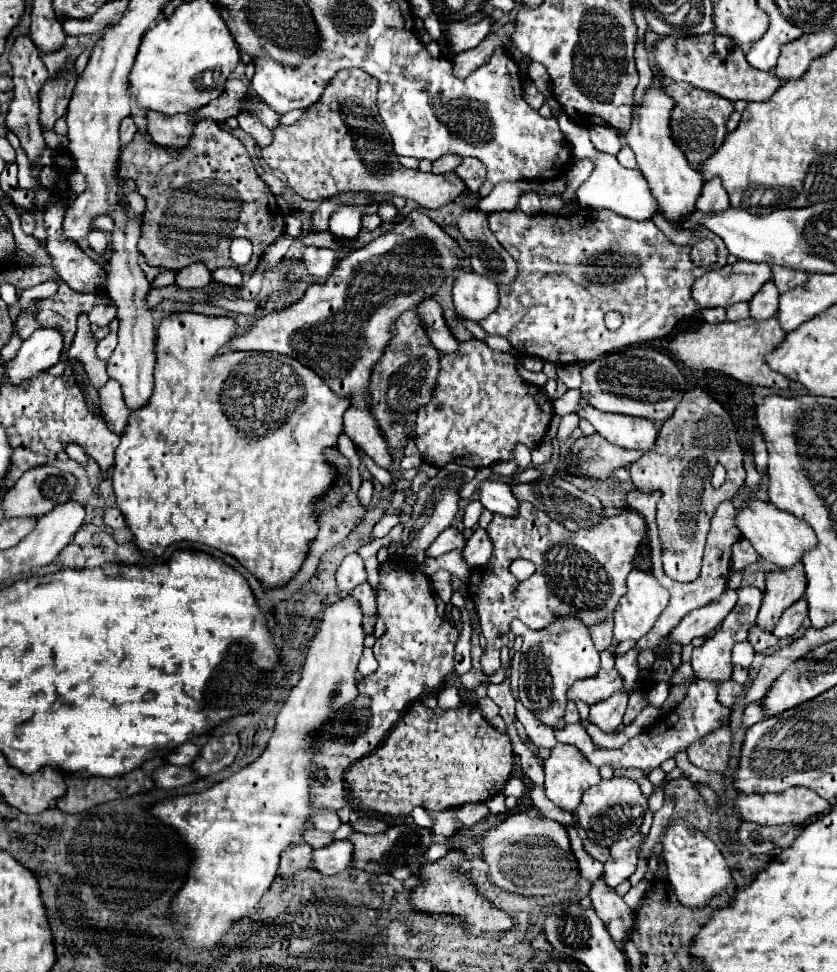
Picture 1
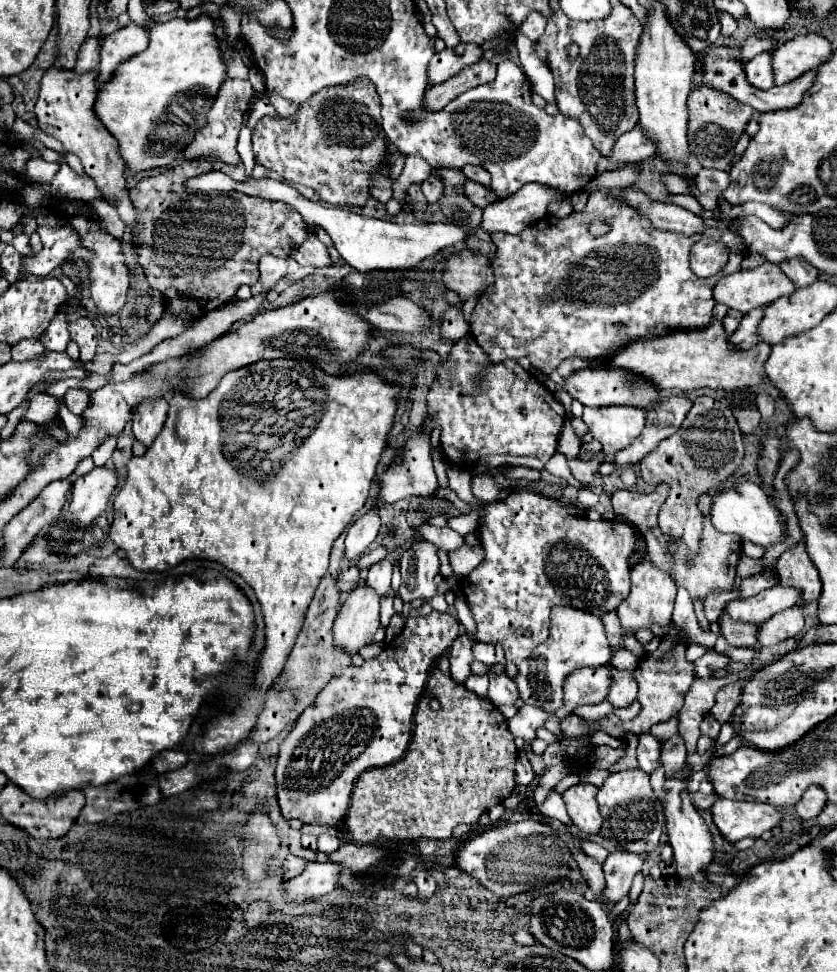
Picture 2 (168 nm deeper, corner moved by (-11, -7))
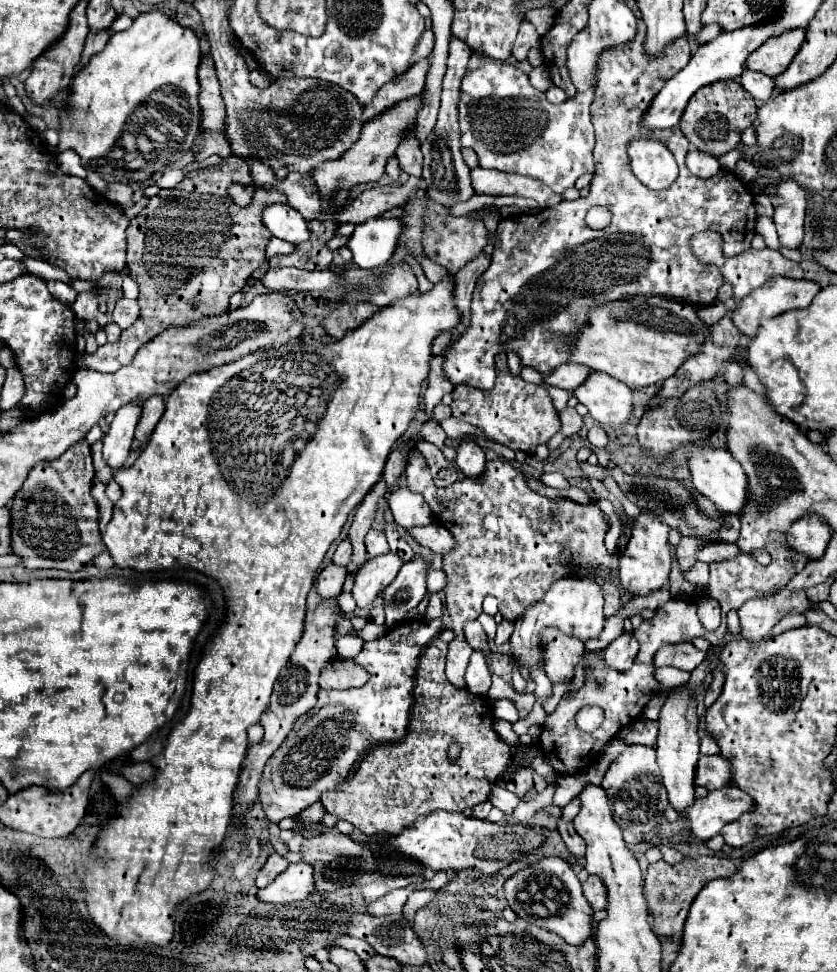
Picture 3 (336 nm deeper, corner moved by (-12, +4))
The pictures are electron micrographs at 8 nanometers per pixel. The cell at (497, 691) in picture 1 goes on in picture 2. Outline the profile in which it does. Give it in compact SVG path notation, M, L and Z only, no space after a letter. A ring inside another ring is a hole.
M504 672L498 676L490 676L490 690L488 700L496 706L500 704L516 704L518 702L518 686L514 680L510 680Z

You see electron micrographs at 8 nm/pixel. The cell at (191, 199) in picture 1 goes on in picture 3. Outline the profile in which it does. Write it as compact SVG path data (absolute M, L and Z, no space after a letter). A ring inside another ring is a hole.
M257 187L251 205L237 207L231 203L231 197L225 189L215 191L217 195L205 193L189 193L181 189L181 195L175 195L177 189L161 189L159 195L149 199L149 205L131 219L127 227L127 271L129 277L139 285L139 319L135 325L121 333L119 343L105 343L93 355L79 355L77 367L89 367L103 373L113 373L125 365L129 365L141 345L151 341L157 333L169 327L183 327L193 321L199 321L209 315L219 315L229 311L229 297L241 291L249 279L249 275L265 261L265 247L271 237L269 229L261 223L261 211L271 203L285 201L285 193L275 187ZM185 201L195 201L193 209L185 205ZM201 205L201 209L199 209Z

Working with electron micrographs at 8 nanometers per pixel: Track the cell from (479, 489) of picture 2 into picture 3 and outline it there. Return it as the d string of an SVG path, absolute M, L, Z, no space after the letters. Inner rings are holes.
M459 441L457 445L457 455L455 455L455 463L457 467L465 473L465 477L479 477L485 469L485 453L483 449L475 443L475 441Z

